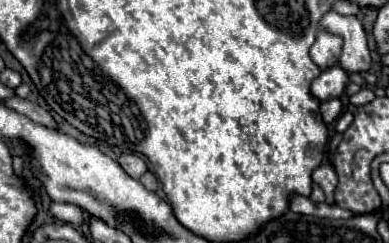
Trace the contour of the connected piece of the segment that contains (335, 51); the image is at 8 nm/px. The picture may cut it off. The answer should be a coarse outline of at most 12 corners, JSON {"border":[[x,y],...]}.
{"border":[[321,28],[311,58],[319,68],[337,64],[341,36]]}

